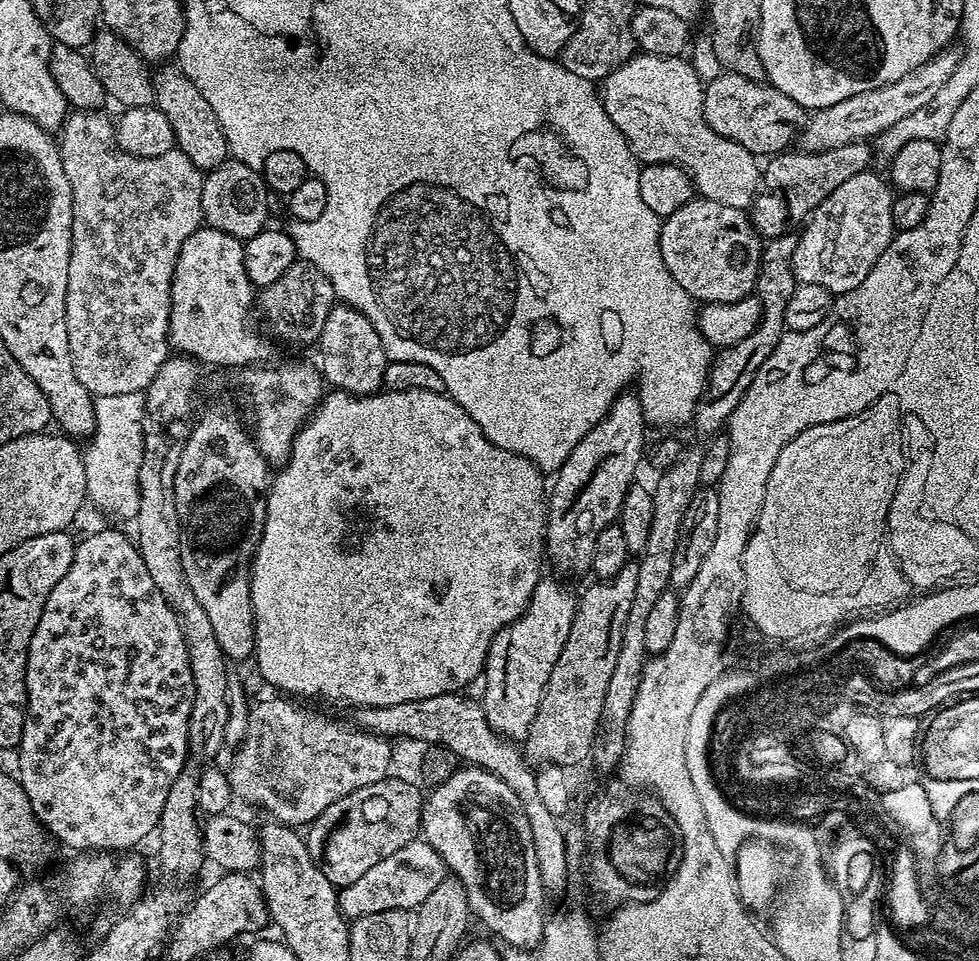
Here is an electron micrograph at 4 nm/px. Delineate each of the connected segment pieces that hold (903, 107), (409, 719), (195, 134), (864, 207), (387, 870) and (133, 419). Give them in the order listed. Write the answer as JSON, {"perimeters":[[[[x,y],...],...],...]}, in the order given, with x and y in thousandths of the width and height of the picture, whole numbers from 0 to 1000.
{"perimeters":[[[[975,49],[963,50],[958,56],[954,56],[942,69],[930,73],[930,77],[924,77],[922,81],[917,81],[915,85],[909,85],[905,89],[897,89],[893,94],[885,94],[880,98],[872,98],[872,102],[864,102],[861,106],[852,106],[852,110],[832,113],[822,124],[821,132],[815,143],[820,157],[839,158],[852,152],[861,150],[871,150],[873,146],[884,148],[900,142],[913,127],[918,127],[920,123],[926,123],[934,119],[934,114],[942,114],[958,94],[962,94],[966,81],[974,77],[974,69],[979,69],[981,55]]],[[[459,722],[431,726],[423,730],[407,730],[402,735],[386,735],[385,737],[359,738],[359,752],[365,759],[371,759],[384,766],[392,767],[397,772],[403,772],[410,767],[415,769],[429,769],[438,776],[450,774],[458,783],[471,787],[481,798],[492,799],[517,814],[529,830],[535,828],[533,837],[547,837],[550,814],[549,804],[538,787],[535,786],[530,773],[510,766],[501,755],[493,736],[482,728],[477,728],[474,722]]],[[[172,65],[156,74],[155,88],[159,103],[158,111],[163,112],[165,119],[174,123],[174,131],[178,131],[182,157],[190,160],[190,164],[194,164],[194,169],[198,169],[198,173],[206,177],[222,175],[234,165],[235,159],[231,139],[227,139],[225,119],[218,114],[210,102],[206,102],[206,94],[202,94],[198,83],[190,81],[188,74],[179,66]]],[[[888,177],[872,181],[872,185],[860,189],[852,202],[834,215],[820,236],[821,242],[816,242],[809,270],[809,280],[816,294],[844,298],[844,302],[851,306],[861,306],[887,290],[897,268],[903,266],[905,256],[909,256],[913,245],[913,200],[908,188],[894,183],[893,179]]],[[[426,872],[348,925],[345,930],[347,948],[354,956],[361,957],[374,951],[389,950],[390,947],[423,947],[433,941],[443,923],[455,914],[454,895],[438,877]]],[[[138,408],[137,410],[116,410],[115,412],[97,413],[98,418],[98,445],[94,448],[92,461],[94,463],[85,467],[86,492],[88,493],[88,506],[90,507],[88,516],[91,521],[94,520],[106,533],[115,533],[118,537],[131,537],[138,539],[141,535],[141,518],[143,517],[143,507],[141,506],[141,485],[145,485],[145,464],[147,463],[147,408]]]]}

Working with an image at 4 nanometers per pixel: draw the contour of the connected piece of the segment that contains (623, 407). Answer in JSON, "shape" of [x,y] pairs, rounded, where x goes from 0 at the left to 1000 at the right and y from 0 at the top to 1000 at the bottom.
{"shape":[[[638,406],[630,412],[623,427],[586,464],[582,477],[566,492],[558,516],[558,579],[580,595],[600,596],[605,589],[607,564],[619,547],[630,544],[635,531],[635,518],[651,498],[650,486],[658,475],[658,425],[649,407]]]}

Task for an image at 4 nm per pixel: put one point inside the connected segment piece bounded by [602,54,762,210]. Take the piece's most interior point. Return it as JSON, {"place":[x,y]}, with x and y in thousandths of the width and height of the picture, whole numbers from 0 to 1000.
{"place":[671,105]}

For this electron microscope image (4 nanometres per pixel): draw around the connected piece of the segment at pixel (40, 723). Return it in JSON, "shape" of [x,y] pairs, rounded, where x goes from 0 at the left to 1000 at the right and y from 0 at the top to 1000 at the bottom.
{"shape":[[[106,549],[103,554],[94,554],[85,563],[84,561],[78,567],[78,575],[74,582],[72,593],[67,593],[67,597],[63,597],[63,602],[59,606],[59,610],[55,610],[55,614],[51,614],[51,622],[47,622],[47,631],[43,635],[43,643],[39,643],[39,651],[35,656],[35,664],[31,664],[31,672],[29,673],[29,688],[27,689],[27,701],[25,702],[27,710],[27,722],[29,723],[29,741],[25,745],[25,759],[22,760],[22,768],[18,786],[20,786],[20,803],[18,802],[18,811],[20,816],[27,822],[27,830],[31,835],[31,839],[35,843],[35,847],[40,851],[42,857],[58,875],[62,874],[69,882],[79,882],[77,886],[82,889],[114,889],[117,882],[127,882],[123,884],[135,884],[138,878],[143,878],[151,869],[153,871],[160,865],[162,860],[162,851],[165,849],[165,843],[170,836],[170,828],[178,817],[178,812],[182,810],[182,805],[187,803],[190,798],[190,790],[192,786],[192,752],[194,751],[194,739],[198,730],[198,701],[194,697],[194,685],[192,684],[192,673],[188,667],[188,661],[184,655],[184,642],[178,639],[178,635],[174,635],[174,631],[170,626],[170,622],[165,622],[165,618],[161,614],[161,610],[157,610],[157,601],[153,601],[152,595],[149,593],[149,585],[145,585],[145,576],[139,569],[134,557],[126,558],[123,554],[117,554],[114,549]]]}

